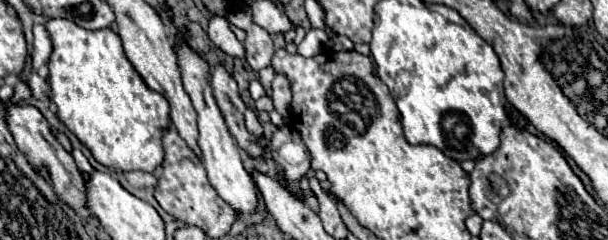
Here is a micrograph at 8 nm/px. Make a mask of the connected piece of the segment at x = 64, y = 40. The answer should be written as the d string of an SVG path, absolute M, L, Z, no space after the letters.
M49 19L47 31L53 39L53 53L49 59L49 85L53 103L57 103L57 117L77 135L77 139L93 153L93 157L111 169L147 171L153 173L163 163L161 137L169 129L169 103L163 95L151 91L141 75L125 57L121 39L111 29L89 31L69 19Z

